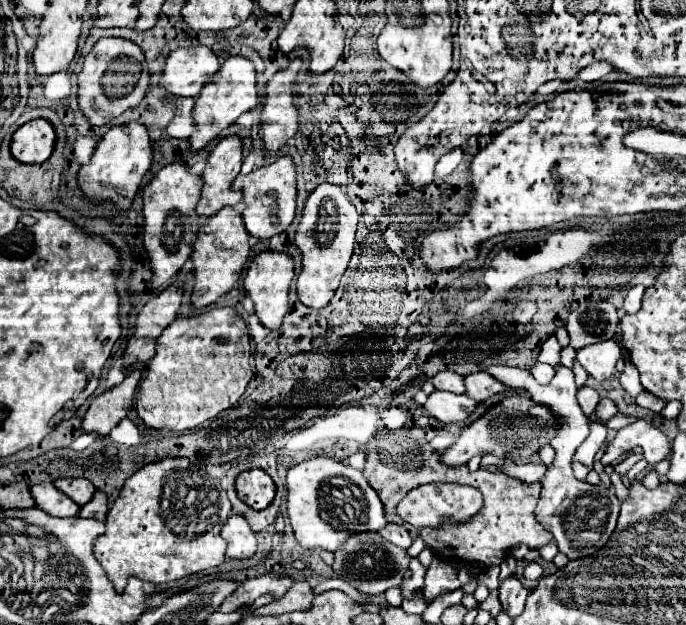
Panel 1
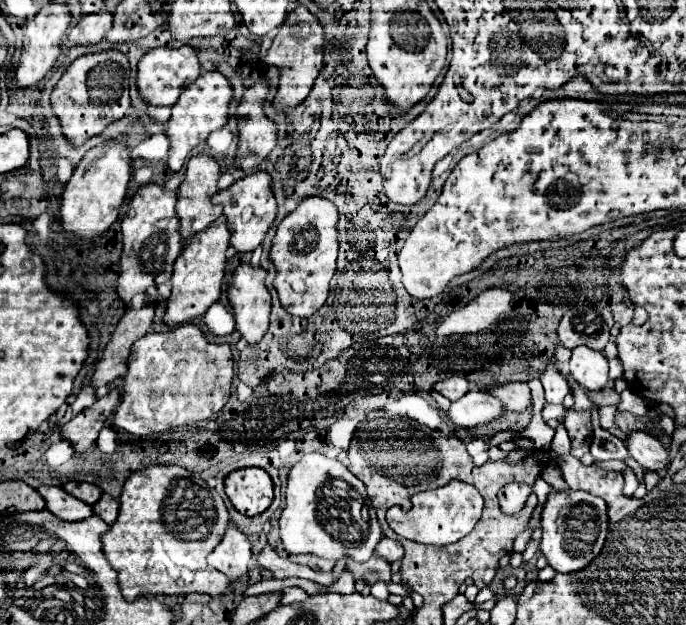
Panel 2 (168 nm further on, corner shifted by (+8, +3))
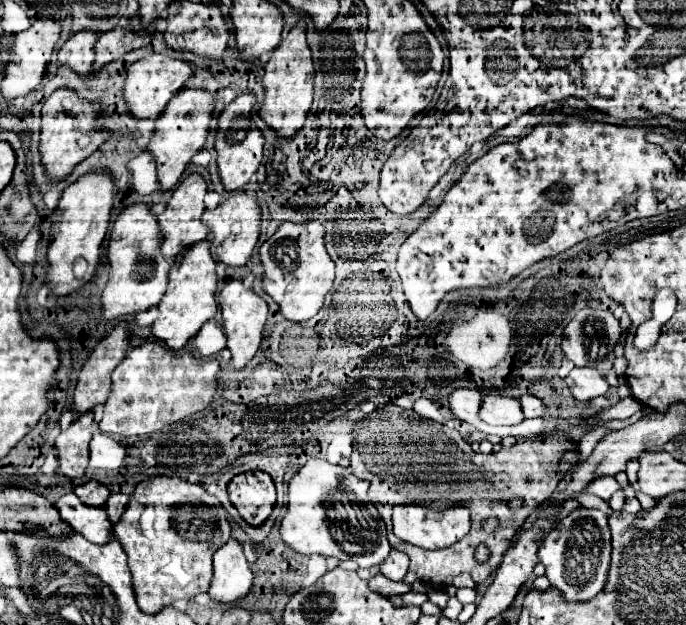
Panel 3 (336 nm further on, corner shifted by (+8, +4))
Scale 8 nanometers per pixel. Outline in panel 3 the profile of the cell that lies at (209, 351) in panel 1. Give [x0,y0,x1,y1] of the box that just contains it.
[99,343,217,437]

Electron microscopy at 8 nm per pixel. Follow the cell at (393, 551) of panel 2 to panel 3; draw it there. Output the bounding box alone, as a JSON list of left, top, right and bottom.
[379,549,409,581]

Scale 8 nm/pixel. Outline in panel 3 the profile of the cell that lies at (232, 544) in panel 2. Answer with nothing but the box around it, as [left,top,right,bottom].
[209,537,253,603]

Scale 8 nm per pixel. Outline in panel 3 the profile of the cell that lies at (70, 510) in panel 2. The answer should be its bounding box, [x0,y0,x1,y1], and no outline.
[55,493,111,543]

